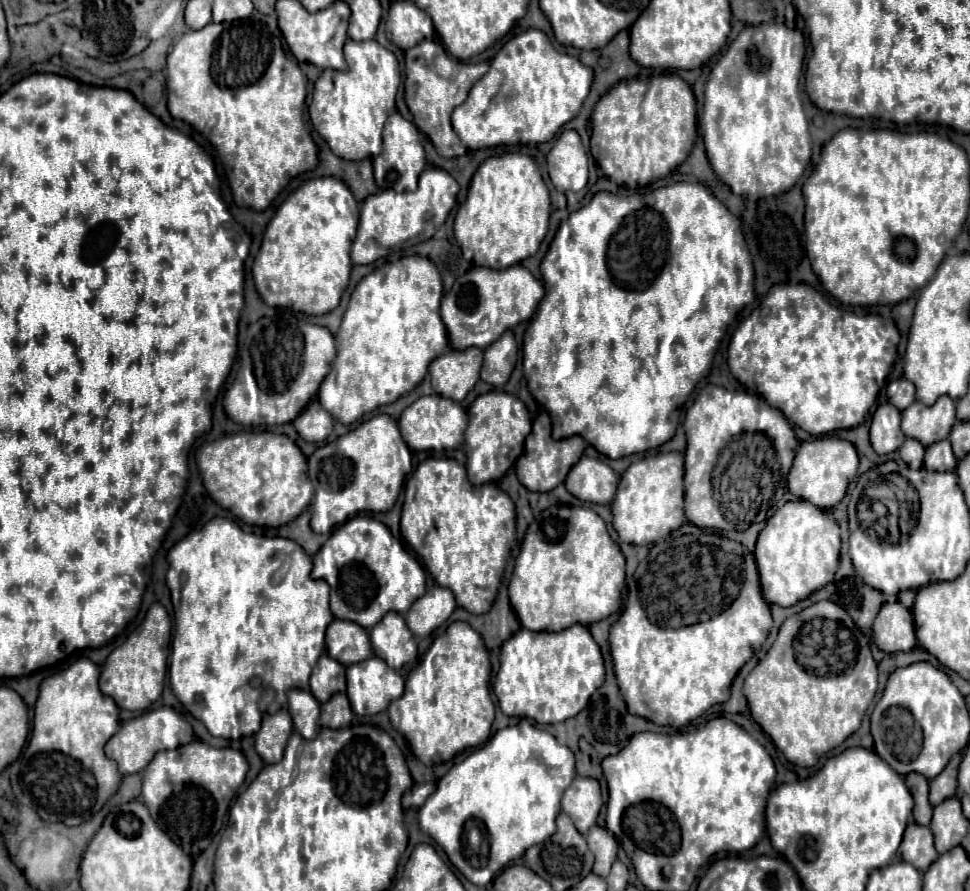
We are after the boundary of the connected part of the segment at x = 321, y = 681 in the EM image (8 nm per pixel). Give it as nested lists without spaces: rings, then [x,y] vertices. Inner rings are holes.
[[[323,654],[311,672],[311,692],[319,702],[327,702],[333,694],[345,692],[345,666]]]

